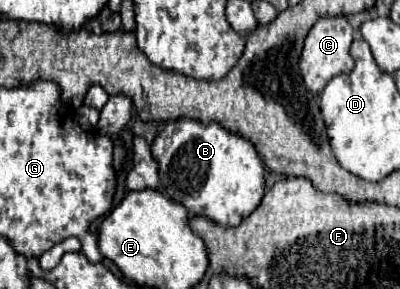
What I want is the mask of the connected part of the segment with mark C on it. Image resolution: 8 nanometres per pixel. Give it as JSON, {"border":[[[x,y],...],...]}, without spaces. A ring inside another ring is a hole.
{"border":[[[323,17],[309,29],[309,33],[303,39],[303,51],[299,59],[299,71],[307,91],[319,95],[333,77],[349,73],[353,69],[355,63],[349,53],[351,41],[353,41],[353,27],[345,17]]]}

